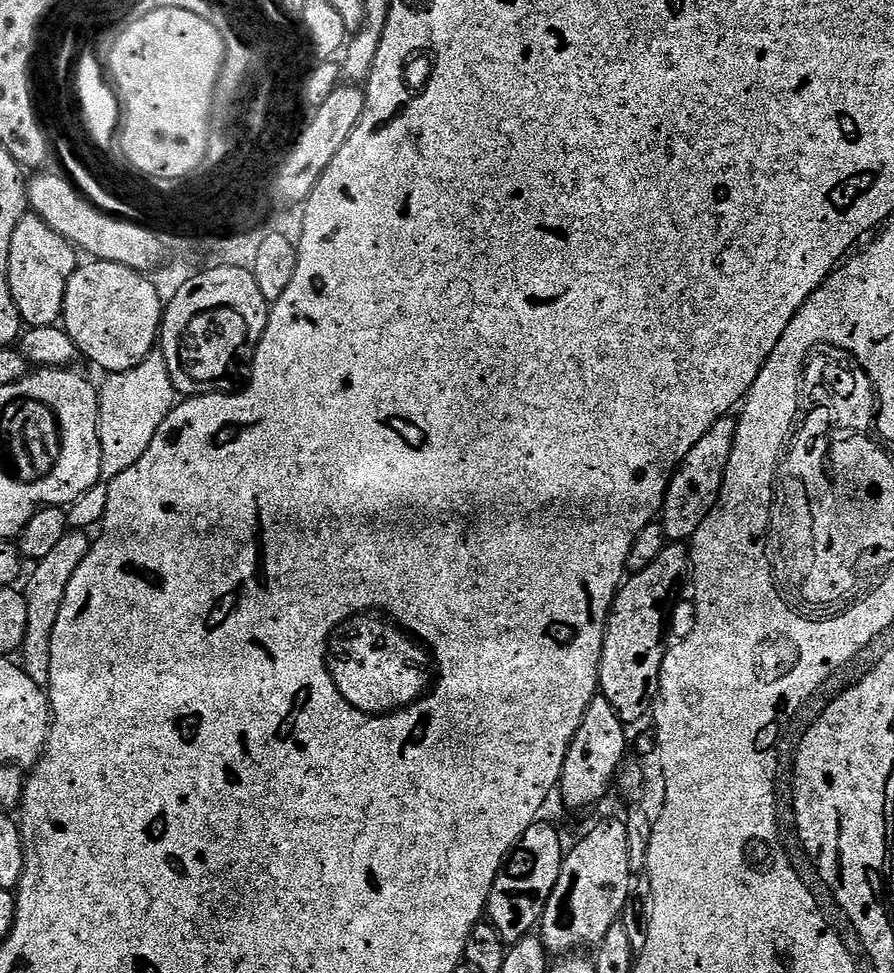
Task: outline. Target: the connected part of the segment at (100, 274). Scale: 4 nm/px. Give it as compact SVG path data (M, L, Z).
M92 260L88 264L81 263L77 267L76 272L70 278L70 282L66 286L66 298L64 299L64 315L62 317L62 327L68 333L76 344L76 348L85 357L89 356L94 363L100 368L105 368L105 373L125 372L134 366L138 366L144 361L152 351L157 347L158 337L160 335L160 322L164 318L165 301L160 301L160 292L154 285L148 281L149 277L142 272L135 272L130 266L118 266L118 262L106 262L105 260Z

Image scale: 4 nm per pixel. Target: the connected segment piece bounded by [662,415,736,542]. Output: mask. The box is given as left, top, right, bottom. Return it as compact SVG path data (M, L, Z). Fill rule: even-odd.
M731 415L724 416L698 442L694 442L694 450L686 454L683 462L676 467L671 482L664 495L662 509L662 525L665 537L672 542L691 541L692 535L706 522L710 510L718 502L722 482L726 474L726 466L730 462L730 450L734 446L736 420Z

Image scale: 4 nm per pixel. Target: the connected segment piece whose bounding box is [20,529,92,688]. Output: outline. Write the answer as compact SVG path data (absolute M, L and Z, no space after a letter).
M71 529L62 536L57 547L49 553L47 558L35 563L32 576L26 586L24 585L24 597L27 602L27 628L26 638L23 639L23 646L20 651L20 665L26 674L33 679L34 684L46 688L50 680L50 638L53 637L53 630L58 613L65 600L65 592L73 578L74 572L82 564L91 548L91 537L81 529Z

